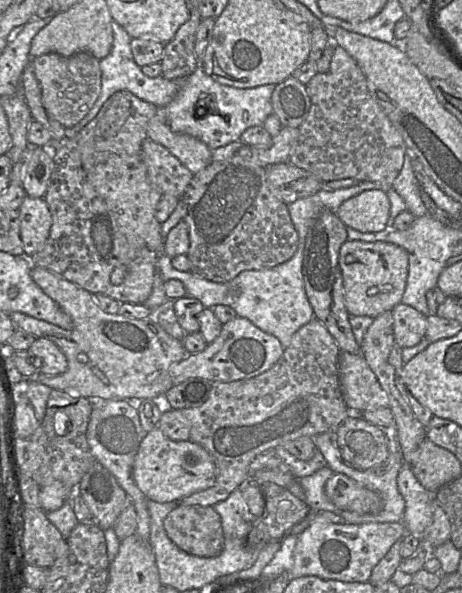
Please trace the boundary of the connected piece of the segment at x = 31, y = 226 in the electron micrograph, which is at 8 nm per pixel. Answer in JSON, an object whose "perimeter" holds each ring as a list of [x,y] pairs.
{"perimeter":[[[26,196],[18,212],[24,256],[29,259],[43,249],[50,234],[52,216],[44,197]]]}

